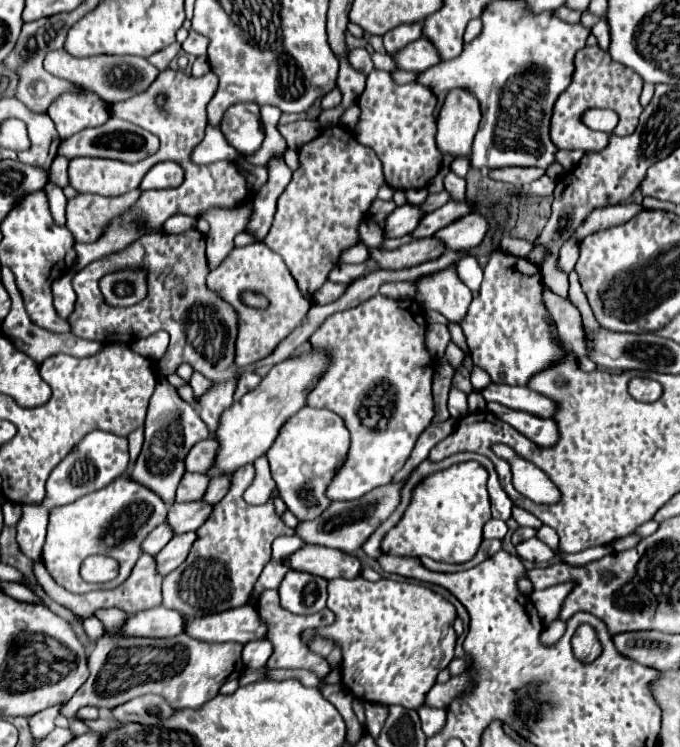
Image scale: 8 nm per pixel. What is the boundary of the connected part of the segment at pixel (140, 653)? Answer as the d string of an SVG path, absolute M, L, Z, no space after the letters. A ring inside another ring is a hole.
M118 608L97 610L95 616L105 624L107 634L95 644L89 654L89 680L79 692L61 708L61 716L73 718L81 706L115 708L131 698L143 694L159 694L173 708L199 708L207 700L215 698L225 678L233 672L235 662L241 656L241 644L237 642L201 642L187 634L171 638L129 638L117 634L117 628L128 615Z

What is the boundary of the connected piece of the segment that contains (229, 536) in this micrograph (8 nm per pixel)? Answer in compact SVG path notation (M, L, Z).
M253 464L239 468L231 476L229 494L215 504L211 518L197 530L197 540L187 560L163 578L161 606L195 618L247 604L255 580L271 560L271 542L281 534L293 534L277 516L273 502L251 506L243 500L243 490L253 482L253 476Z

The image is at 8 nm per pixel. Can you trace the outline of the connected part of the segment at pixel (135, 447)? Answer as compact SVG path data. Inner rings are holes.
M143 428L135 430L129 434L129 454L131 454L131 462L135 462L135 458L139 456L139 450L143 446Z

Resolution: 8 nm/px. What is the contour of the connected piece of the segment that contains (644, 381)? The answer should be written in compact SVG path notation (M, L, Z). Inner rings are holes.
M637 376L629 382L629 394L639 402L655 402L661 396L661 384L651 378Z

